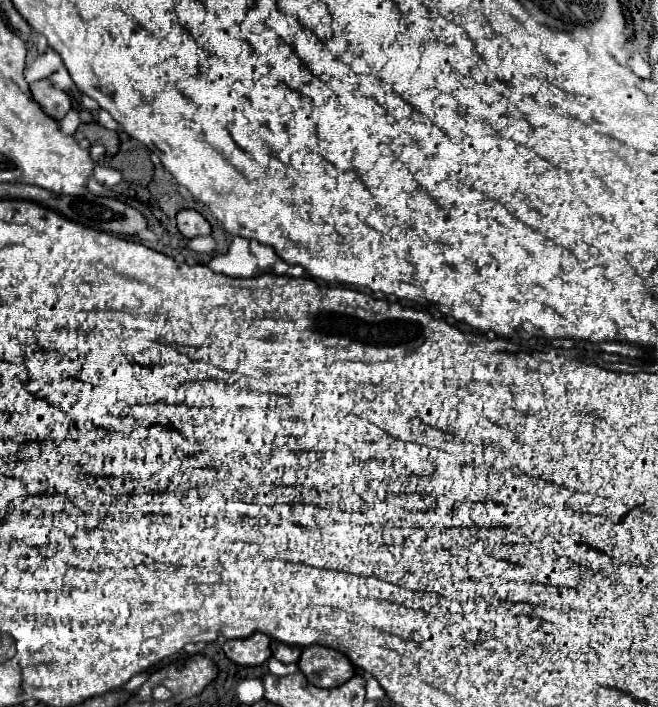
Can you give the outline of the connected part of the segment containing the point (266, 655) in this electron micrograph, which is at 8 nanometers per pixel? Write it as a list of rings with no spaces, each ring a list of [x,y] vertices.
[[[253,634],[249,638],[241,638],[241,640],[229,640],[223,650],[227,654],[229,660],[243,664],[243,666],[259,666],[265,660],[271,658],[271,638],[267,634]]]

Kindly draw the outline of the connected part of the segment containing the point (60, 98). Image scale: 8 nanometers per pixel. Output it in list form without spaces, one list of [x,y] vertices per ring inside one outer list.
[[[39,80],[31,84],[31,94],[33,94],[33,100],[41,106],[41,110],[57,122],[71,110],[69,96],[57,90],[49,80]]]

